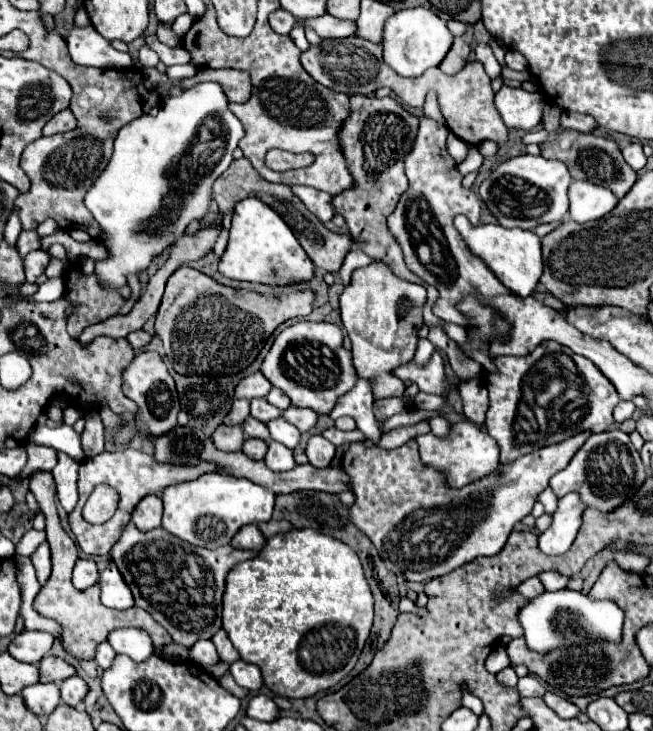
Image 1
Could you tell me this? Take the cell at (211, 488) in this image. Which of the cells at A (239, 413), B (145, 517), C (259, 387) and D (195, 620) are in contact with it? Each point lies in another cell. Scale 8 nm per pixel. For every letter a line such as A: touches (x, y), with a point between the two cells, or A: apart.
A: apart
B: touches (162, 511)
C: apart
D: touches (191, 543)

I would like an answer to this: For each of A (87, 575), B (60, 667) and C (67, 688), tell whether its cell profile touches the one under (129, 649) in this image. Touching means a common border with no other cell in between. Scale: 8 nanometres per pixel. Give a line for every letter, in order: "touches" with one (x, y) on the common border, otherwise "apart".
A: apart
B: apart
C: apart

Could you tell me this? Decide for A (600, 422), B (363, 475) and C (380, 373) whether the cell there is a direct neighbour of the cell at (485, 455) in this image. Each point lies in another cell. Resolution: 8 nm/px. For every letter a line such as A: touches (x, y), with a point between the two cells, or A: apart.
A: touches (497, 444)
B: touches (445, 474)
C: apart

